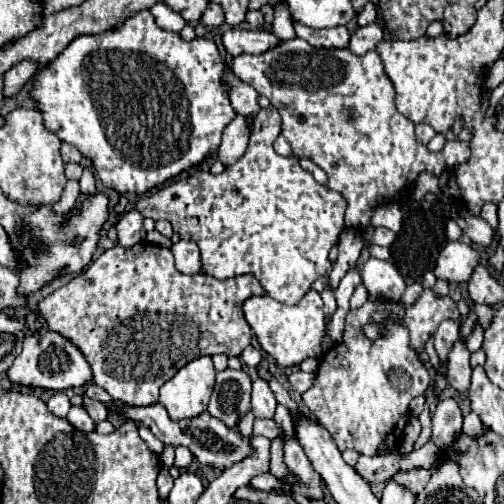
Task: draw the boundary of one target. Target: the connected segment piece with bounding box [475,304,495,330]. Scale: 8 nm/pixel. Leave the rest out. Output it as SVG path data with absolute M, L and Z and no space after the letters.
M475 304L475 310L477 310L477 316L479 316L479 324L481 324L481 328L485 330L485 328L489 328L489 320L493 320L493 308L491 306L477 306Z

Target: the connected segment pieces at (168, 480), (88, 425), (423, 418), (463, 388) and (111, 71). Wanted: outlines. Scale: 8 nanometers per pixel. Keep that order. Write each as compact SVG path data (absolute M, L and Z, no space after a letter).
M161 468L161 472L159 472L159 478L157 478L157 488L159 488L159 498L161 500L167 500L167 494L171 492L171 488L173 488L173 478L171 478L171 474L169 474L169 468Z
M71 406L69 414L67 414L67 420L77 428L77 430L83 430L83 432L91 432L95 428L93 420L89 418L89 414L85 412L83 406Z
M432 392L426 396L425 410L419 414L419 422L423 426L423 432L421 432L419 440L415 442L415 448L421 448L429 440L429 436L431 436L431 402L433 398Z
M457 340L455 346L449 352L449 362L447 362L447 380L449 384L461 394L467 396L469 394L469 376L471 376L473 368L469 364L469 352L465 342Z
M141 10L133 18L125 20L123 26L119 26L115 30L103 32L99 36L79 36L79 38L75 38L53 62L47 64L47 68L43 68L39 74L35 74L35 82L33 82L31 94L37 100L37 108L43 114L45 126L49 130L57 132L57 136L63 142L69 142L69 144L77 146L81 150L81 154L93 162L93 168L95 168L97 176L101 178L103 186L113 188L119 194L127 194L127 192L131 192L131 194L145 194L151 188L155 188L157 184L163 184L165 180L177 176L179 172L183 172L183 170L199 164L211 152L217 152L223 128L237 116L233 112L229 100L227 100L227 94L225 94L221 82L219 82L221 76L223 76L223 72L225 72L225 64L221 60L221 54L219 54L215 42L211 42L207 38L195 38L191 42L183 42L179 34L157 28L151 12Z

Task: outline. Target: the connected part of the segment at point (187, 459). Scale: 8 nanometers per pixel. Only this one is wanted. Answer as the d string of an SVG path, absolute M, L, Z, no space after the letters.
M185 446L175 448L175 468L187 468L193 462L193 454Z

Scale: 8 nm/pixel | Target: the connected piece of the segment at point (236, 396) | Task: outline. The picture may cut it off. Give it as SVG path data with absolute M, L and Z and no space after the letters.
M227 368L217 372L217 382L209 400L207 412L219 418L225 426L235 428L239 418L251 408L251 378L245 370Z

